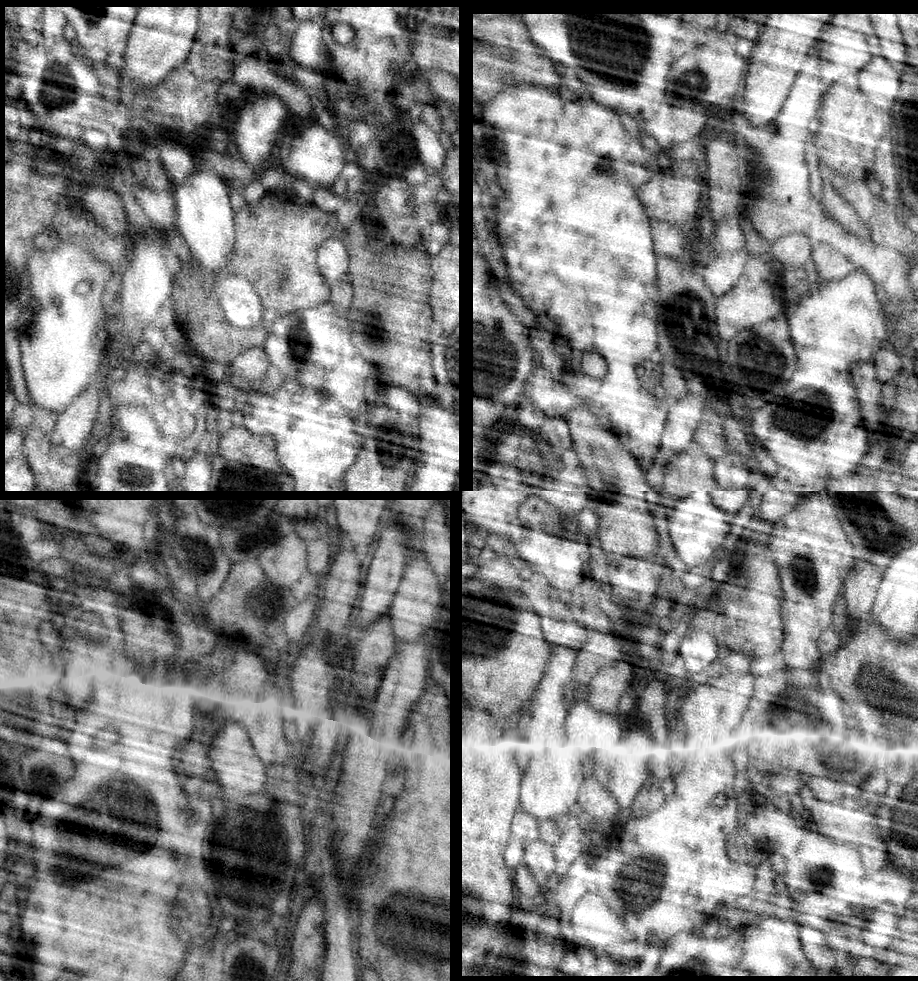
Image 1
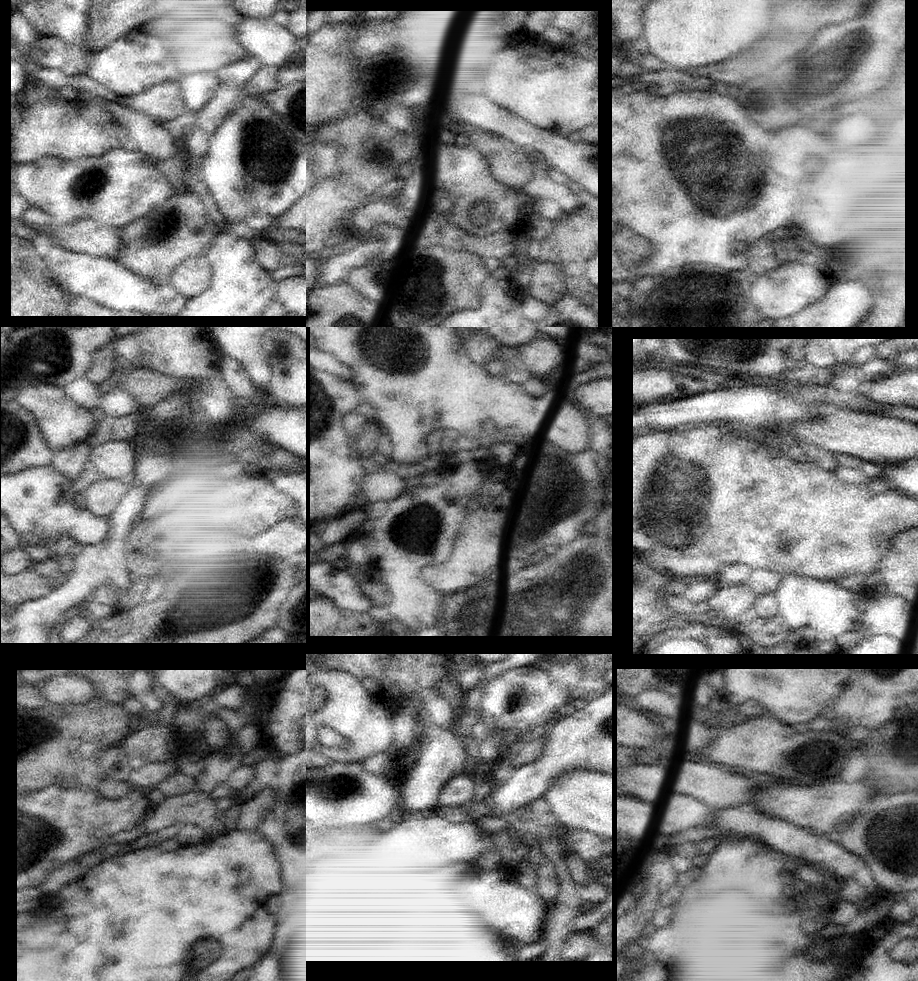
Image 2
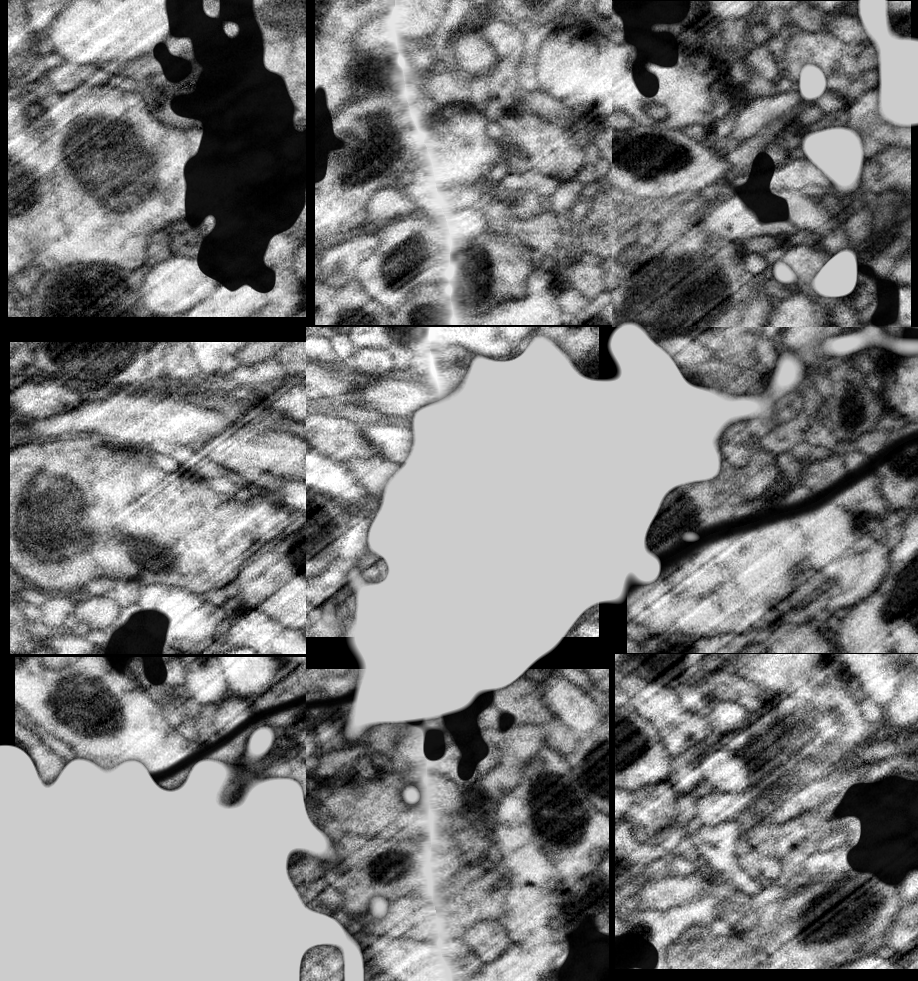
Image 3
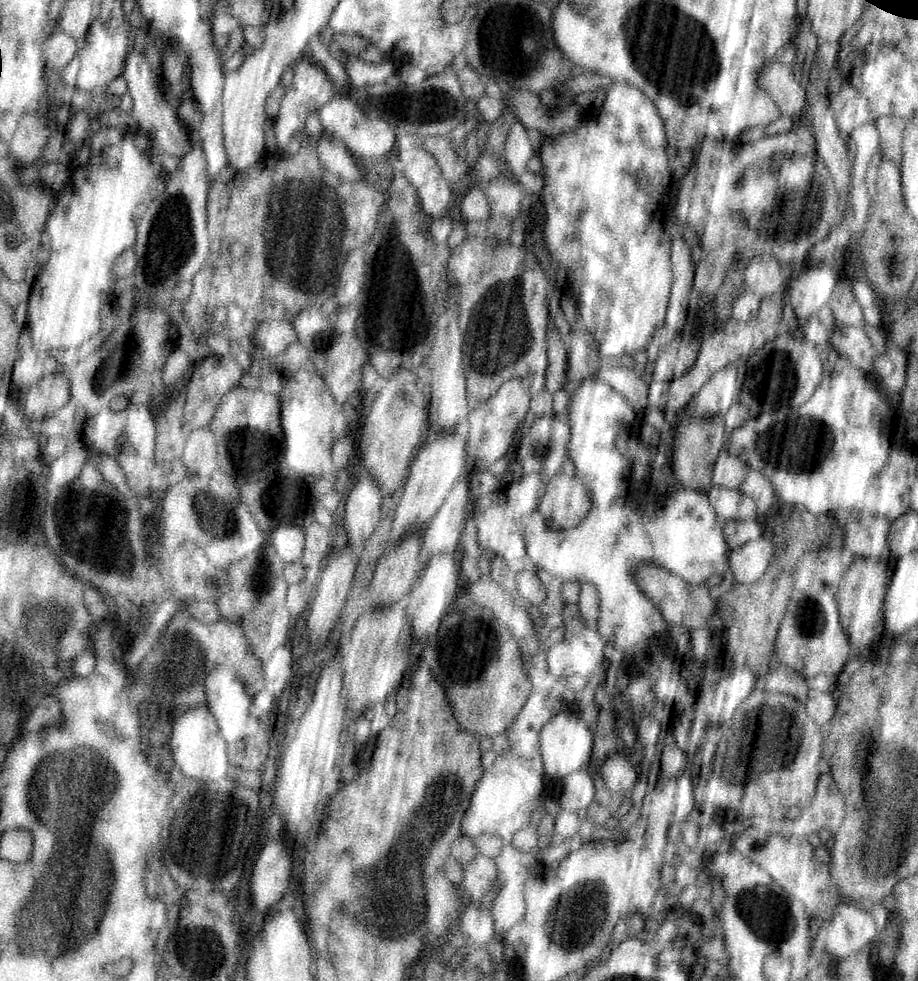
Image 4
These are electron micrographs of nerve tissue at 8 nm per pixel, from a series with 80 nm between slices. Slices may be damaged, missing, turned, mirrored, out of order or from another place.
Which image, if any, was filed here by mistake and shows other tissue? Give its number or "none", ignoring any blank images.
none

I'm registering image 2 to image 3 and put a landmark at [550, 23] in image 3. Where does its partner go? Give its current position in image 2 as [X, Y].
[500, 34]

